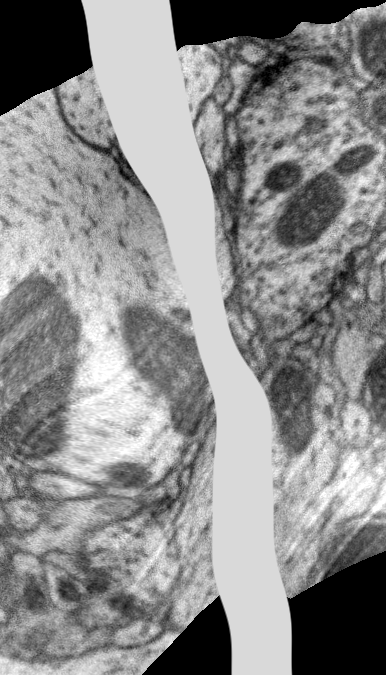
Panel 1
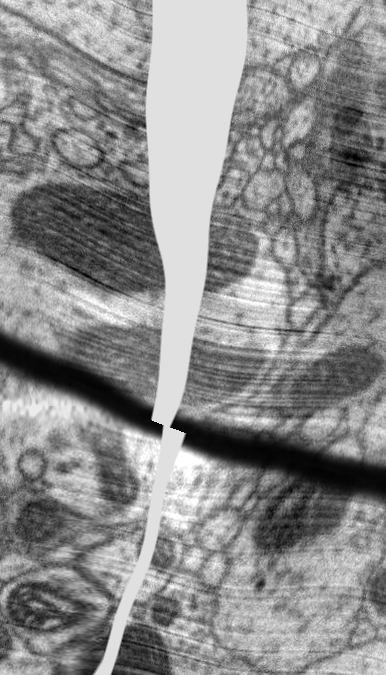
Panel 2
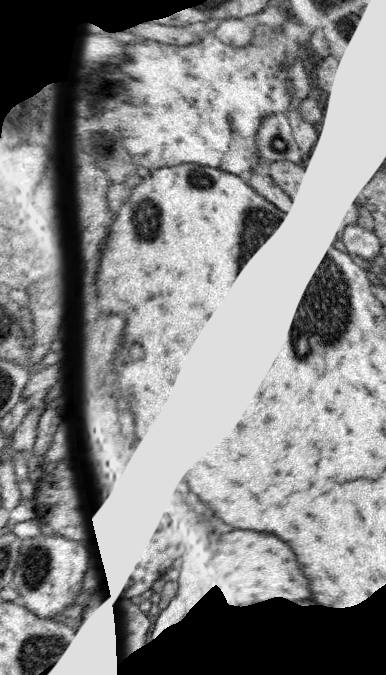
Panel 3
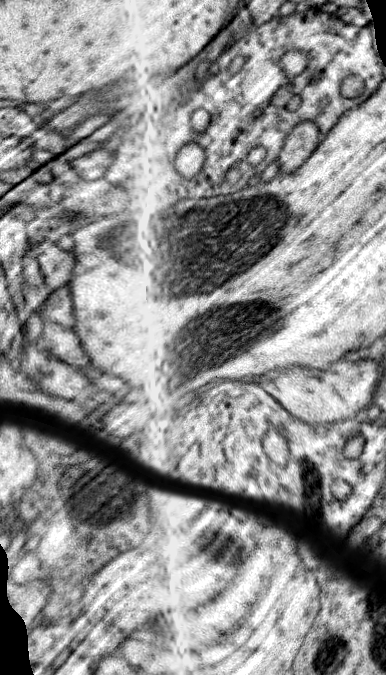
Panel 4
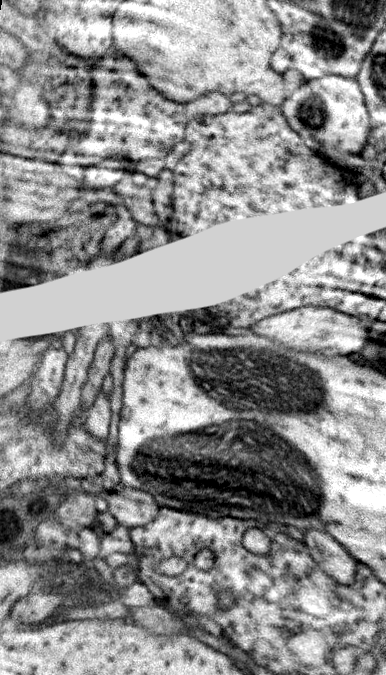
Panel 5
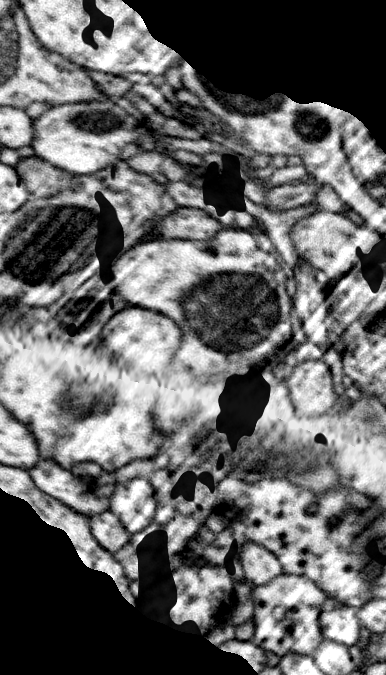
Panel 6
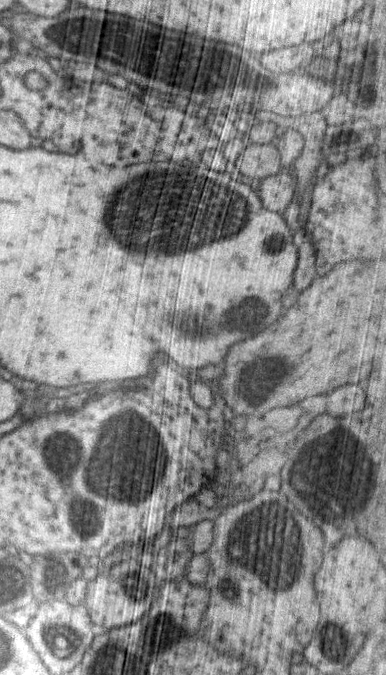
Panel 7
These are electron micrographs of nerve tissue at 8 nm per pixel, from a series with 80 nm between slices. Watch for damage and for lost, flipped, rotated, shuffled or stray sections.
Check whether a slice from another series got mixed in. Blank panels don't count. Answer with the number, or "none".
6

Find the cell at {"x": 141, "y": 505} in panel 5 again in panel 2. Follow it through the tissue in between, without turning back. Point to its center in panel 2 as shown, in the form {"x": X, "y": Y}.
{"x": 261, "y": 189}

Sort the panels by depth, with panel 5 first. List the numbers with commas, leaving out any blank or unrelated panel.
5, 4, 2, 1, 7, 3

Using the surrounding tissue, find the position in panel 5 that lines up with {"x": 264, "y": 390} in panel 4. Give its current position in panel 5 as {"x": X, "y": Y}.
{"x": 287, "y": 318}

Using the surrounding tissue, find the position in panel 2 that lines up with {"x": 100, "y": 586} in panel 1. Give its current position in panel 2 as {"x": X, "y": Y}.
{"x": 366, "y": 177}

